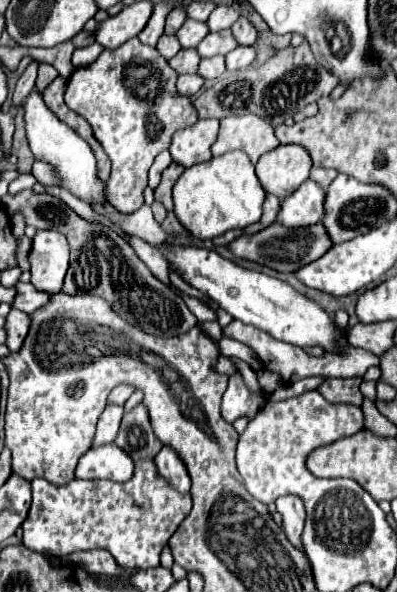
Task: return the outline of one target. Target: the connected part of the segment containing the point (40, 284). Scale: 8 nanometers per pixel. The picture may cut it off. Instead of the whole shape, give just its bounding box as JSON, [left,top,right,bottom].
[28,231,70,293]

